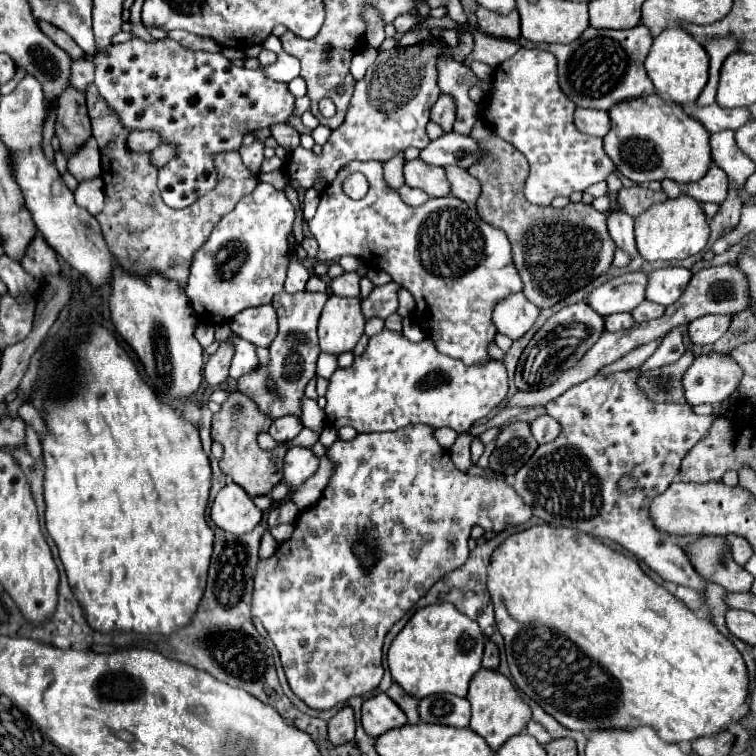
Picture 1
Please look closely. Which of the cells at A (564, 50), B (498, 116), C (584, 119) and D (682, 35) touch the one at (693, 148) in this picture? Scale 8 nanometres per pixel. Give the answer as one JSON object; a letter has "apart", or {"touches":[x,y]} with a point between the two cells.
{"A":{"touches":[631,99]},"B":{"touches":[608,155]},"C":{"touches":[610,124]},"D":{"touches":[668,99]}}

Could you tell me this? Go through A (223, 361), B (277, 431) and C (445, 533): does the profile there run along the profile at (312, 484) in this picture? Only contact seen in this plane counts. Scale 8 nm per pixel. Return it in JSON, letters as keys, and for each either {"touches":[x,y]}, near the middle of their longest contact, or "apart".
{"A":"apart","B":"apart","C":{"touches":[326,484]}}

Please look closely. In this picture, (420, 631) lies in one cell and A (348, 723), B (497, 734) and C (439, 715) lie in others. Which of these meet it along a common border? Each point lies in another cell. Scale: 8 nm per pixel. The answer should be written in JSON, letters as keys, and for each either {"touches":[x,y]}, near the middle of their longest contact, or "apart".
{"A":"apart","B":{"touches":[470,680]},"C":{"touches":[443,692]}}

